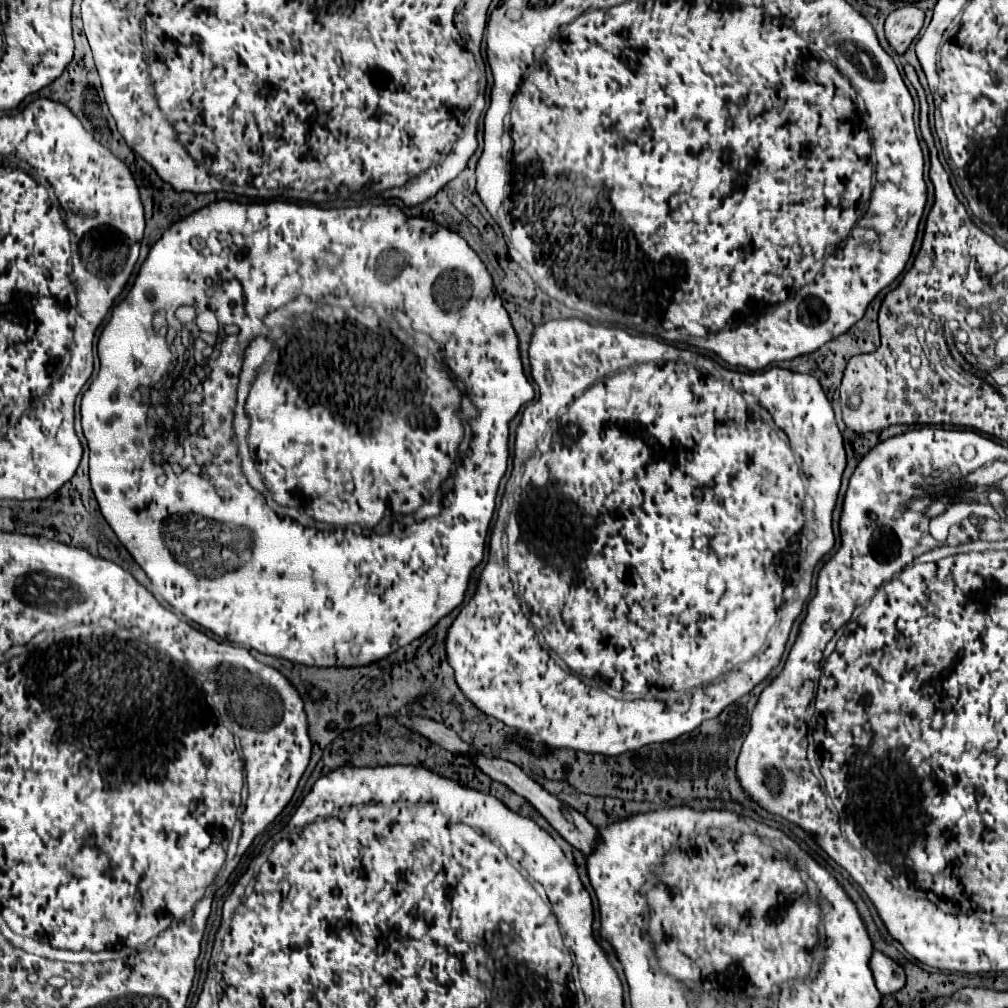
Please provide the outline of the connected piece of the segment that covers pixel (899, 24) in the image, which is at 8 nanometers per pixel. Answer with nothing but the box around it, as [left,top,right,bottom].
[886,6,924,54]

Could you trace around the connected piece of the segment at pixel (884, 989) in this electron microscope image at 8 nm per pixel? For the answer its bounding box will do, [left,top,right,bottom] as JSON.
[870,950,906,994]

